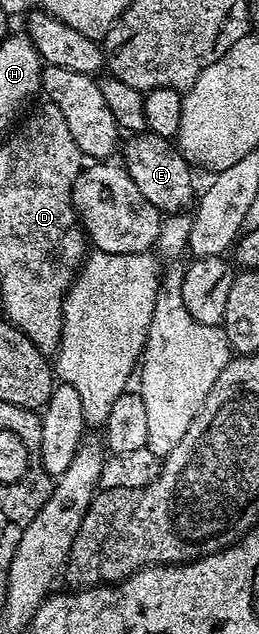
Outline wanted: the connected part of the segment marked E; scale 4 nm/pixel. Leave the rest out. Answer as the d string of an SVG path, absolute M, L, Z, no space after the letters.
M144 131L140 132L136 135L130 136L128 138L130 141L123 145L123 153L125 149L125 158L123 158L123 164L126 169L128 169L129 174L131 175L131 179L135 179L135 187L139 187L139 191L142 195L145 196L152 204L156 207L157 210L162 213L162 215L168 215L170 213L183 213L186 212L194 204L195 201L195 192L193 193L193 173L194 170L191 168L191 165L186 161L182 151L177 148L176 144L168 137L160 137L159 135L155 135L154 133Z

